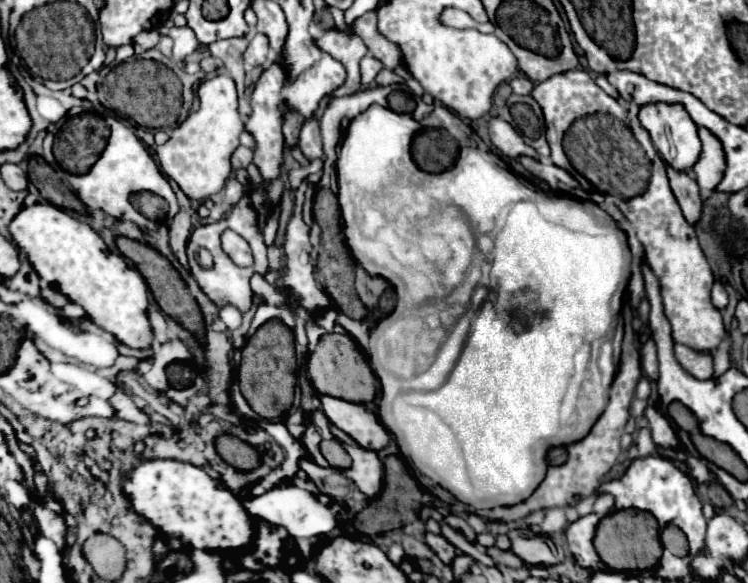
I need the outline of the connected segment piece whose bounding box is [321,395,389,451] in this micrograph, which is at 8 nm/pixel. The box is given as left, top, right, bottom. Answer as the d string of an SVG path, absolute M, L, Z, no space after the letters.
M321 395L321 409L333 425L345 431L361 447L379 451L389 443L387 429L381 425L377 415L369 411L363 403L347 403L345 399Z

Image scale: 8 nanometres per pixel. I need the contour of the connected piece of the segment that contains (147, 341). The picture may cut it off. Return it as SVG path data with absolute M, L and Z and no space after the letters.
M37 203L25 207L11 221L9 233L27 253L27 259L39 277L57 287L65 297L79 303L95 325L115 335L131 349L147 349L151 345L153 335L147 319L147 303L137 309L135 299L129 299L131 295L149 295L145 279L123 255L111 253L87 223L71 217L61 207Z

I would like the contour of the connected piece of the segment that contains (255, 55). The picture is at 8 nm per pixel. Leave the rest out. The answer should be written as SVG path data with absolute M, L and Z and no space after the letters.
M257 33L249 45L247 45L247 51L243 53L243 59L249 67L257 67L257 65L263 65L265 63L265 57L269 53L269 39L263 35L263 33Z

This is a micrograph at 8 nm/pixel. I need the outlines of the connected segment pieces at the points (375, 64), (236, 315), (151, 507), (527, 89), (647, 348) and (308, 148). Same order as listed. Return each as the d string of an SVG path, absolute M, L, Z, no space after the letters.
M367 53L363 59L361 59L361 81L363 85L371 83L375 79L375 75L381 71L383 63L379 59L375 59L371 53Z
M225 305L219 309L219 317L221 321L229 327L229 329L237 329L241 325L241 311L237 307L231 307L231 305Z
M143 461L125 479L123 491L133 509L151 521L167 537L175 537L189 549L225 551L247 547L253 541L253 525L237 497L223 481L209 477L201 467L181 461Z
M515 77L509 81L509 85L511 85L513 93L517 93L517 95L529 95L533 89L533 81L527 77Z
M651 339L641 349L641 367L651 381L657 381L657 349Z
M315 115L309 117L309 119L305 119L303 129L301 129L301 133L299 133L299 143L297 143L297 145L299 145L301 153L303 153L309 161L323 157L323 151L321 151L319 121L317 121Z

